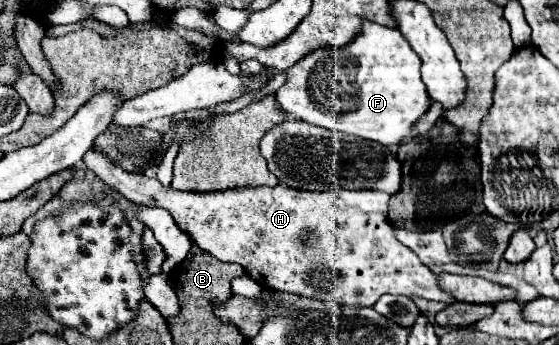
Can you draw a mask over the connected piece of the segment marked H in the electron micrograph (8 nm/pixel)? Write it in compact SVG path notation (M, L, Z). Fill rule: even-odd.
M87 151L83 157L87 169L91 169L105 185L117 189L123 197L133 203L155 203L157 207L167 209L181 231L189 233L195 243L215 255L219 261L237 263L241 265L249 277L253 277L265 289L287 291L303 297L313 297L319 301L339 301L347 307L371 307L381 295L395 293L395 295L409 295L409 297L423 297L443 303L455 303L455 299L443 293L437 287L437 275L433 275L419 257L409 249L403 247L395 239L393 225L387 221L385 213L363 213L355 207L347 207L333 191L327 193L311 193L299 191L291 187L255 187L255 189L239 189L239 191L219 191L219 193L205 193L205 195L191 195L175 189L165 189L155 177L147 175L133 175L115 167L105 155L97 151Z

